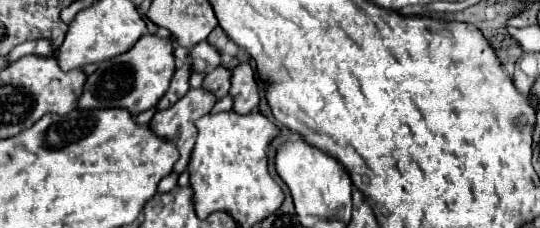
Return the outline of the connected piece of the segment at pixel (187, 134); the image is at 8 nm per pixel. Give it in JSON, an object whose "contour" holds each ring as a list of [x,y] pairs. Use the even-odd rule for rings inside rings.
{"contour":[[[191,89],[185,97],[181,97],[173,107],[165,111],[157,111],[155,117],[151,119],[151,129],[167,139],[175,139],[179,135],[179,159],[175,163],[175,171],[181,173],[191,157],[195,137],[197,137],[197,127],[195,121],[209,113],[215,105],[217,97],[209,89]]]}

